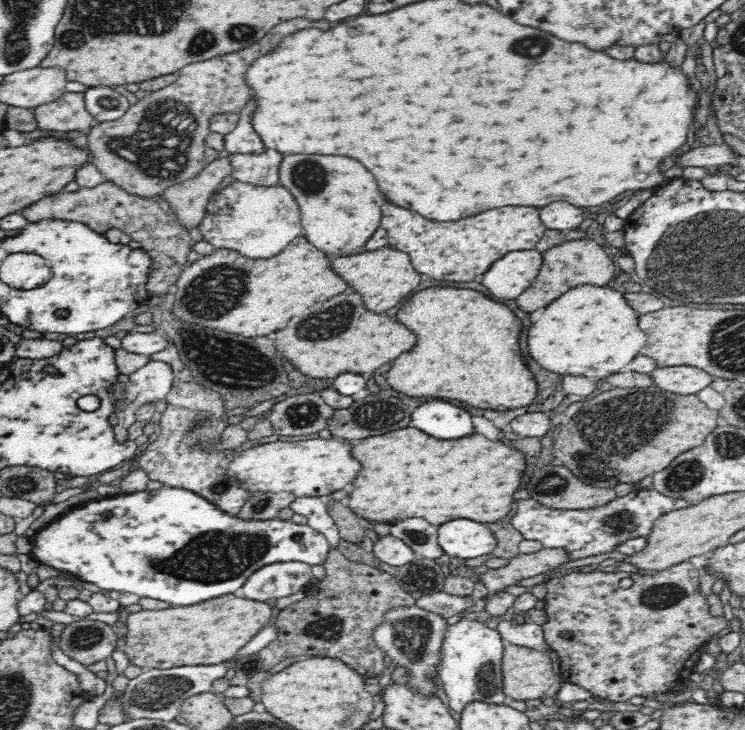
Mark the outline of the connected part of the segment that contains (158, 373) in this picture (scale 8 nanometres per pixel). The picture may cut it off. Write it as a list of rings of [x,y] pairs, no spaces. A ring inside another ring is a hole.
[[[150,361],[144,368],[129,375],[121,395],[115,396],[119,422],[113,427],[116,440],[128,440],[127,429],[137,421],[136,414],[144,404],[155,404],[169,395],[174,383],[169,364]]]

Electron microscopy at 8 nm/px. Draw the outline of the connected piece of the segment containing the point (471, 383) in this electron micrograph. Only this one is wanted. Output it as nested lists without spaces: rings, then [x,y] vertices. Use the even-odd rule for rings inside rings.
[[[425,288],[402,304],[396,320],[412,330],[418,342],[394,360],[385,374],[394,394],[459,400],[483,410],[500,411],[522,408],[536,398],[538,384],[518,346],[522,324],[502,302],[466,288]]]

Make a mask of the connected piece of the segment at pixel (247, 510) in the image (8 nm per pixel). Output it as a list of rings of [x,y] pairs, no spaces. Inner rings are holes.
[[[256,492],[240,508],[237,516],[244,521],[276,519],[279,510],[289,507],[296,496],[292,492]]]

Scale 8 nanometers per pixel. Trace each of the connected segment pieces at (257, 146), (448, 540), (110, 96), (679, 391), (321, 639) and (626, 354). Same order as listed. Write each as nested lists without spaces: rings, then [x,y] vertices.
[[[249,101],[240,113],[237,128],[233,130],[234,132],[224,135],[224,154],[246,154],[264,150],[262,140],[259,140],[248,119],[252,116],[252,110],[254,110],[254,101]]]
[[[450,520],[438,528],[438,542],[449,558],[478,558],[492,552],[496,537],[486,523],[475,520]]]
[[[112,86],[86,87],[82,92],[86,111],[98,122],[120,118],[131,106],[130,101]]]
[[[686,365],[657,367],[650,376],[657,388],[674,395],[696,395],[700,390],[712,387],[716,379],[700,368]]]
[[[331,548],[323,565],[326,569],[324,580],[311,585],[304,600],[278,613],[273,625],[278,630],[277,637],[252,658],[258,662],[259,668],[250,673],[245,686],[250,689],[248,697],[254,704],[258,703],[258,706],[254,705],[254,710],[258,712],[267,711],[262,706],[260,694],[264,680],[272,674],[270,669],[290,656],[297,661],[309,657],[336,657],[344,664],[351,664],[356,672],[368,676],[377,676],[389,667],[388,658],[373,640],[373,631],[386,622],[383,617],[386,611],[396,607],[413,607],[414,598],[388,572],[351,562],[338,549]]]
[[[578,285],[559,296],[543,310],[542,318],[534,322],[528,330],[528,352],[542,369],[554,374],[584,376],[603,381],[612,374],[621,373],[636,356],[639,356],[647,344],[647,336],[638,324],[639,313],[624,299],[620,291],[609,286]]]

